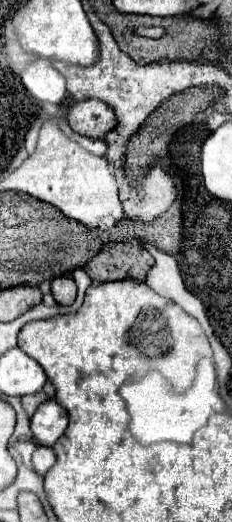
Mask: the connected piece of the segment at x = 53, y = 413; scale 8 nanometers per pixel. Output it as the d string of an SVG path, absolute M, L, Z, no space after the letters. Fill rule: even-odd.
M46 400L38 406L34 416L30 418L30 430L36 438L36 444L52 446L68 426L68 412L56 402Z

